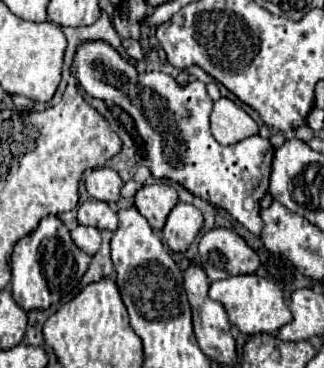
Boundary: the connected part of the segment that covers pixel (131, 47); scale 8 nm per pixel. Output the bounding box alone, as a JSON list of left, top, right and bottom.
[123,39,145,61]

